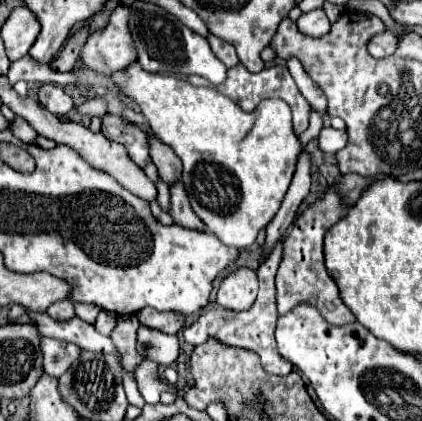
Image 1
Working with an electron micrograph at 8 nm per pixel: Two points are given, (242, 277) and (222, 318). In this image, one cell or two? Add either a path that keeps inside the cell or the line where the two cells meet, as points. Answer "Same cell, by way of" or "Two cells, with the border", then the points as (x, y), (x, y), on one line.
Two cells, with the border (218, 305), (222, 306), (223, 308), (228, 308), (236, 311), (248, 310), (257, 299), (257, 271)

